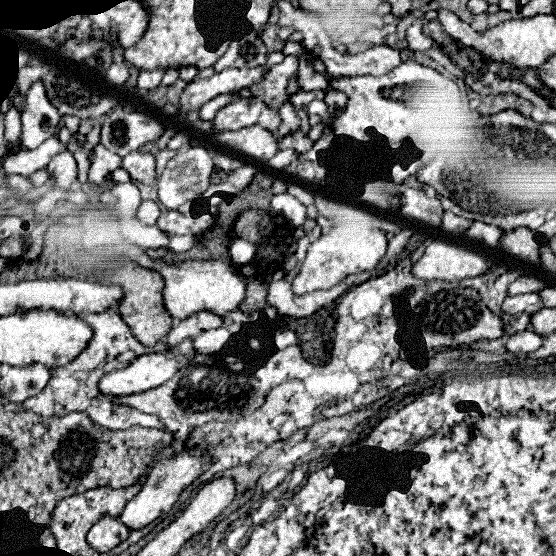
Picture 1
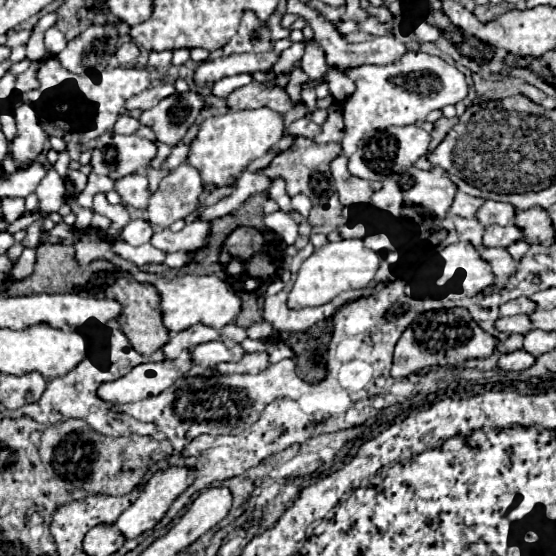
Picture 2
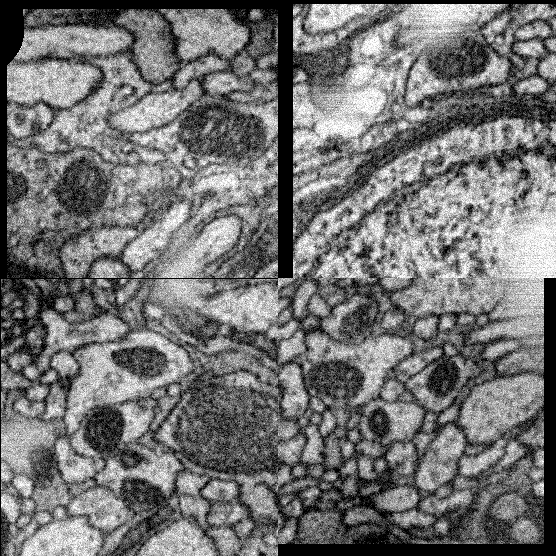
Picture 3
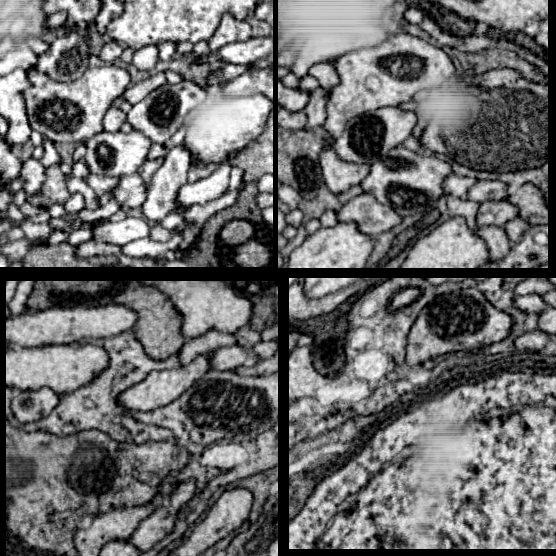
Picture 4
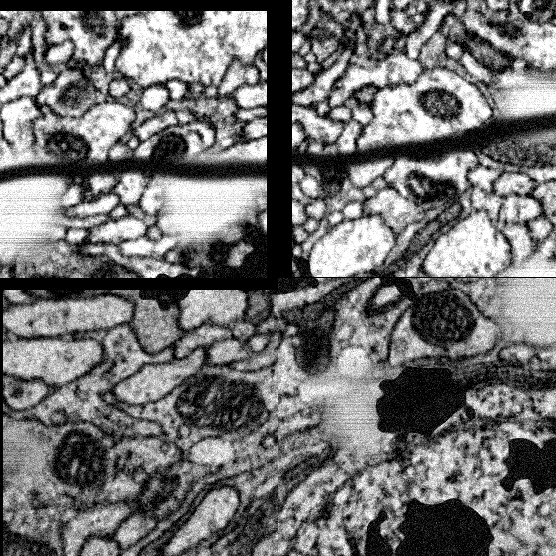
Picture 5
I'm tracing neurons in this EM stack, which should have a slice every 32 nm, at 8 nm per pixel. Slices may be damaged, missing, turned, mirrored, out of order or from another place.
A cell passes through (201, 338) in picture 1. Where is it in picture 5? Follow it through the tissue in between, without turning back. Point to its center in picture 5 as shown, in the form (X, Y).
(228, 351)

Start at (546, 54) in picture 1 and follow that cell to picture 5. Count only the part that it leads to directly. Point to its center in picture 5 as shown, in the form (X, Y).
(546, 46)

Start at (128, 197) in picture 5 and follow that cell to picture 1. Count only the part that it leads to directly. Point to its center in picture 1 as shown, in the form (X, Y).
(141, 168)

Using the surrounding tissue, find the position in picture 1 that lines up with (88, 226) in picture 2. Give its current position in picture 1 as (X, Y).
(98, 205)

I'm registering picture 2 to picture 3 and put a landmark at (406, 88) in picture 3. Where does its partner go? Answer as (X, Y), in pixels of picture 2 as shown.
(392, 363)

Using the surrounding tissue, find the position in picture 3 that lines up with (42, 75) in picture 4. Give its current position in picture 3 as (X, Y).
(322, 340)

